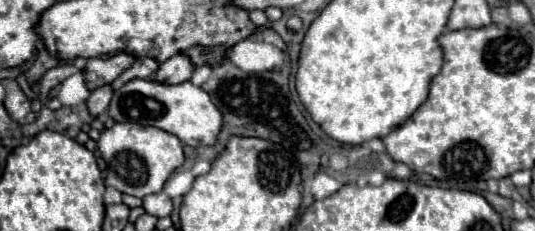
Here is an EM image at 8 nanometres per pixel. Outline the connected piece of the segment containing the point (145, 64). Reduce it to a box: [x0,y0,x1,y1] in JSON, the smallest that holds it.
[110,58,158,90]

